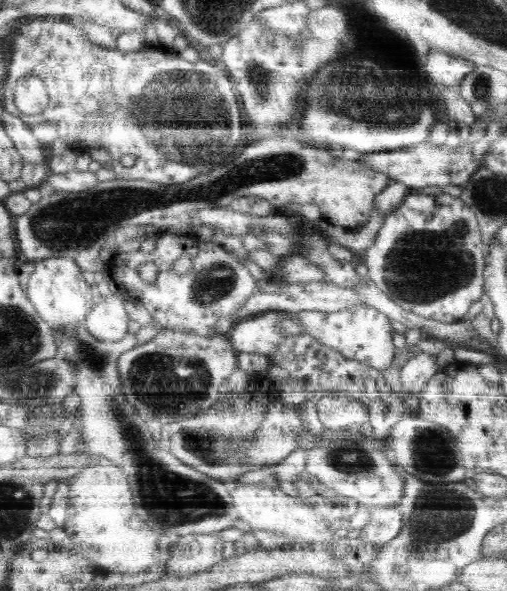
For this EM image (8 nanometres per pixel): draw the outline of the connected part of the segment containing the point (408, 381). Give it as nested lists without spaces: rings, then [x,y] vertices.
[[[429,353],[414,354],[405,361],[401,370],[401,388],[398,394],[406,399],[412,395],[419,395],[423,387],[441,370],[437,364],[436,355]]]

